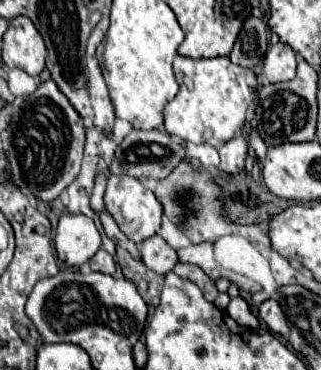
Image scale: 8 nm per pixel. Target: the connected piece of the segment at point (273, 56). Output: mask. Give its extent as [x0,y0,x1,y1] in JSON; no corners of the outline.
[263,44,297,82]

